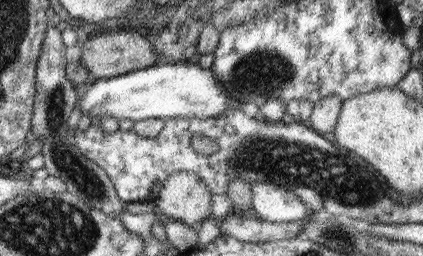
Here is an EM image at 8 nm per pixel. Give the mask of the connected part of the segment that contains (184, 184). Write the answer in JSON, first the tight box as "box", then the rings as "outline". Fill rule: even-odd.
{"box":[153,171,212,228],"outline":[[[183,171],[169,176],[153,201],[162,217],[198,228],[212,216],[212,195],[201,177]]]}

